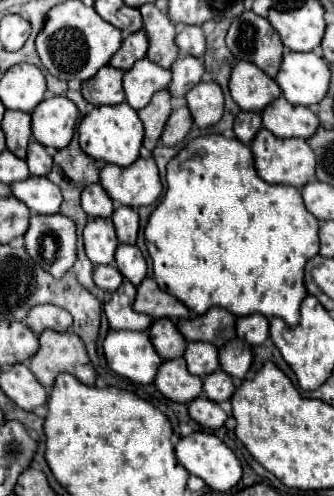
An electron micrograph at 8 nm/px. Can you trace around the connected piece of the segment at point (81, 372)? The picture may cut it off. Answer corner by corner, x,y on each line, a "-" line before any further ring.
43,330
39,334
39,352
31,356
29,370
47,390
51,390
55,376
61,372
77,376
87,386
95,384
95,370
87,350
73,332

